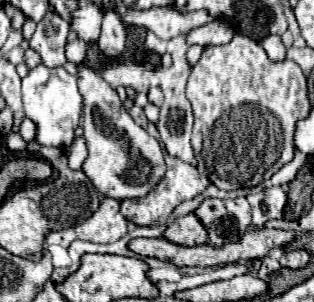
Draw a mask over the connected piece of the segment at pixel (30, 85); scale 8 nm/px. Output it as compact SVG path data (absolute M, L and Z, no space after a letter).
M38 65L22 79L24 95L24 113L36 123L36 141L40 145L50 145L58 149L68 149L74 141L74 131L80 125L82 115L82 95L78 89L78 79L66 73L64 67L48 69Z

